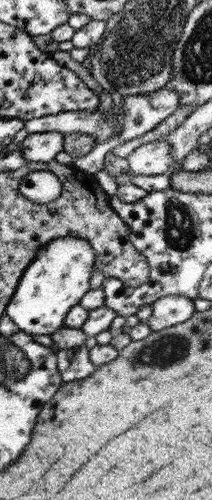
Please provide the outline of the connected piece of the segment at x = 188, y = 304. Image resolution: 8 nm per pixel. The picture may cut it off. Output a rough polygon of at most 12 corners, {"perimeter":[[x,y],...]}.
{"perimeter":[[169,295],[151,304],[152,331],[190,319],[193,299]]}

